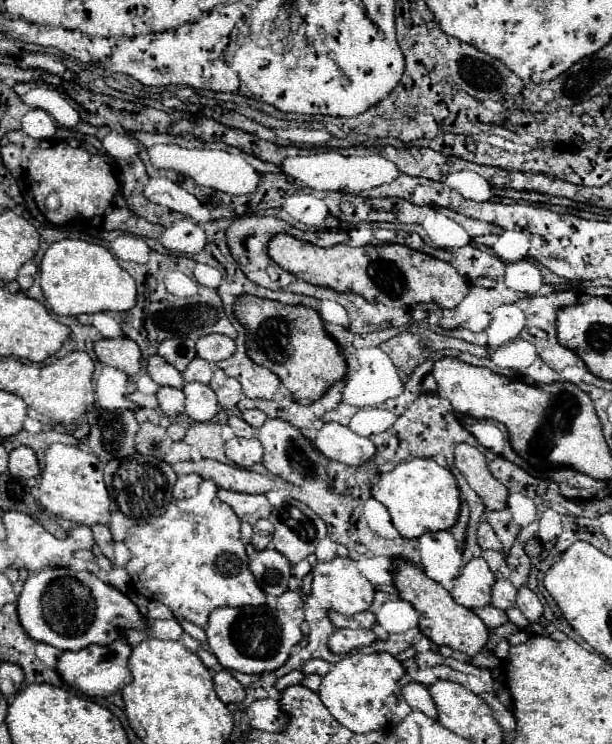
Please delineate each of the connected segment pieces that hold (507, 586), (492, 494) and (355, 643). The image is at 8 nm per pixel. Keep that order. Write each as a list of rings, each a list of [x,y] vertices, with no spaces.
[[[508,579],[496,581],[492,585],[492,593],[490,593],[490,603],[502,611],[510,609],[514,605],[514,597],[516,597],[516,587],[512,587],[512,583]]]
[[[460,443],[456,447],[456,467],[464,475],[466,483],[480,495],[486,509],[500,511],[506,507],[508,489],[492,477],[486,457],[478,449]]]
[[[334,629],[328,647],[334,653],[348,653],[352,649],[370,645],[374,639],[376,635],[372,633],[372,629]]]

